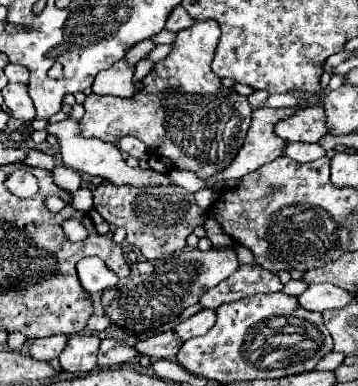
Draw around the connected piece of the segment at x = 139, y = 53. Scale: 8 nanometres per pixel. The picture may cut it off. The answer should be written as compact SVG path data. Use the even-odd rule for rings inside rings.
M148 39L148 41L142 41L142 43L136 43L136 45L126 53L124 59L126 59L128 63L138 63L138 61L144 59L154 47L156 47L156 43L150 41L150 39Z

